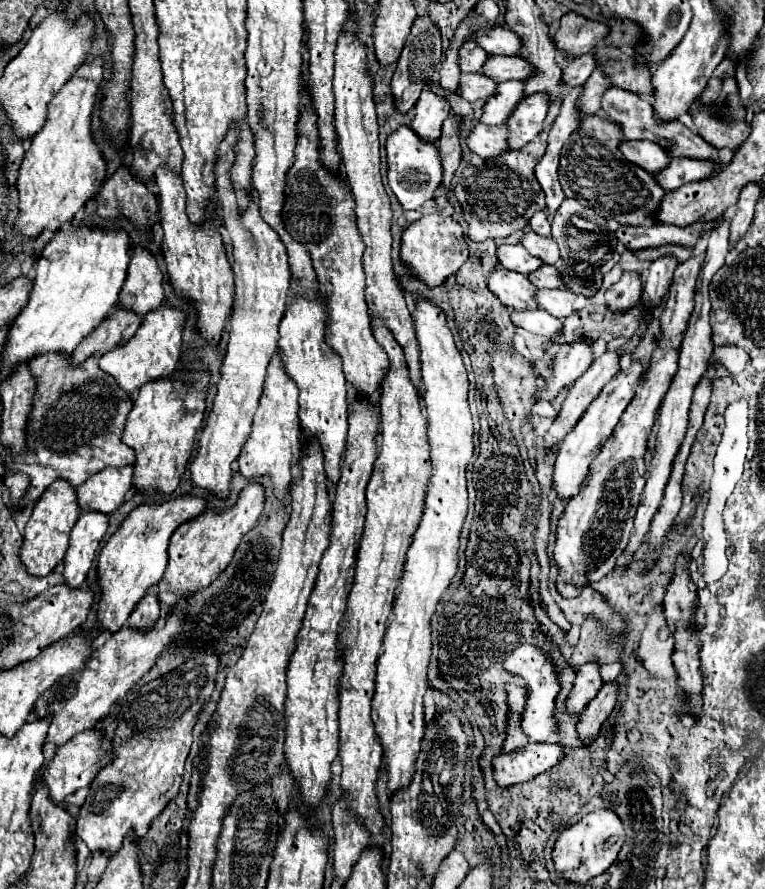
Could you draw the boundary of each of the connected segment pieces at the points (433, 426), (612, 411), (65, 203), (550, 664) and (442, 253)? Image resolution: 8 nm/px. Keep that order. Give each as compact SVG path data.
M417 296L415 300L415 314L413 324L419 340L421 350L421 376L425 384L425 414L429 422L429 442L431 442L431 460L433 460L433 472L431 482L427 488L427 500L425 500L425 512L421 518L421 524L413 536L413 542L407 550L407 562L405 572L397 590L397 600L393 606L393 618L387 622L387 632L383 638L381 656L377 660L377 688L373 696L373 722L375 730L381 738L383 750L385 750L385 764L389 768L389 794L395 790L407 786L411 782L415 760L419 754L423 730L425 730L425 716L423 716L423 696L427 692L429 680L427 680L427 666L431 662L433 654L433 640L431 640L431 618L435 616L435 610L441 602L441 596L449 590L453 576L457 574L457 562L459 562L459 534L467 516L467 464L473 458L473 420L469 412L469 380L467 370L463 364L463 356L455 346L453 334L447 326L445 312L435 306L429 298Z
M633 360L627 370L619 370L617 376L613 376L613 380L609 380L609 384L605 384L605 388L601 390L597 400L593 400L593 404L585 410L585 416L581 416L581 420L575 424L575 428L569 432L569 436L565 436L563 444L559 446L559 454L557 454L555 470L553 470L555 492L559 498L569 500L571 496L575 496L579 492L579 486L581 486L583 478L587 476L591 460L597 456L597 452L601 450L605 440L611 436L611 432L617 426L627 404L633 400L635 386L643 378L643 374L645 374L645 368L643 368L641 360Z
M97 56L93 60L87 60L81 64L71 80L61 88L61 92L51 100L49 104L49 114L45 126L33 136L29 152L25 152L25 158L21 162L19 178L17 178L17 188L19 188L19 218L17 218L17 228L23 236L39 236L43 230L53 230L57 232L67 220L71 220L77 210L95 196L99 190L101 180L107 176L107 162L97 146L93 132L91 132L91 118L93 110L97 104L97 90L99 84L103 82L103 56Z
M521 644L515 650L513 658L507 658L503 662L503 668L527 680L529 698L523 712L523 732L535 742L555 742L555 734L559 732L559 720L555 716L557 712L555 700L557 700L557 694L561 692L561 684L559 684L559 668L555 666L553 658L537 644Z
M433 212L415 220L401 238L401 258L413 268L429 288L447 282L467 260L467 242L463 238L463 228L453 220L453 216L445 216L441 212Z

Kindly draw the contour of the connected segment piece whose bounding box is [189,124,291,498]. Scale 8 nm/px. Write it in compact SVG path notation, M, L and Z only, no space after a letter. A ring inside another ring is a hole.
M233 124L225 134L223 142L217 150L215 162L215 198L221 202L221 214L225 220L225 228L231 234L233 244L233 272L235 272L235 302L233 302L233 316L231 316L231 332L227 342L227 354L221 368L221 380L217 384L217 394L213 402L213 410L203 426L203 434L199 438L199 450L189 466L191 480L195 486L215 492L217 496L225 498L229 492L229 482L233 476L233 462L241 452L249 432L251 420L257 412L257 404L263 392L267 366L277 350L279 340L279 322L285 314L287 296L289 296L289 256L287 248L277 236L277 232L263 220L257 192L249 194L249 206L239 210L237 206L237 192L233 188L233 180L229 176L235 160L235 146L239 140L239 126Z

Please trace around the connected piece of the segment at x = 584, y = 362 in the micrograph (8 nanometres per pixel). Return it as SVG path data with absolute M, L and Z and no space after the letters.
M579 336L569 344L561 344L553 358L553 374L537 392L537 400L553 400L563 388L571 386L593 360L593 340Z

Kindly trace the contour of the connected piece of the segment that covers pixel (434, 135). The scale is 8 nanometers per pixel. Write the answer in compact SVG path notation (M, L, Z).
M423 90L417 104L415 104L415 118L411 122L411 128L423 138L437 142L441 136L443 120L449 116L451 106L445 98L437 96L431 90Z

